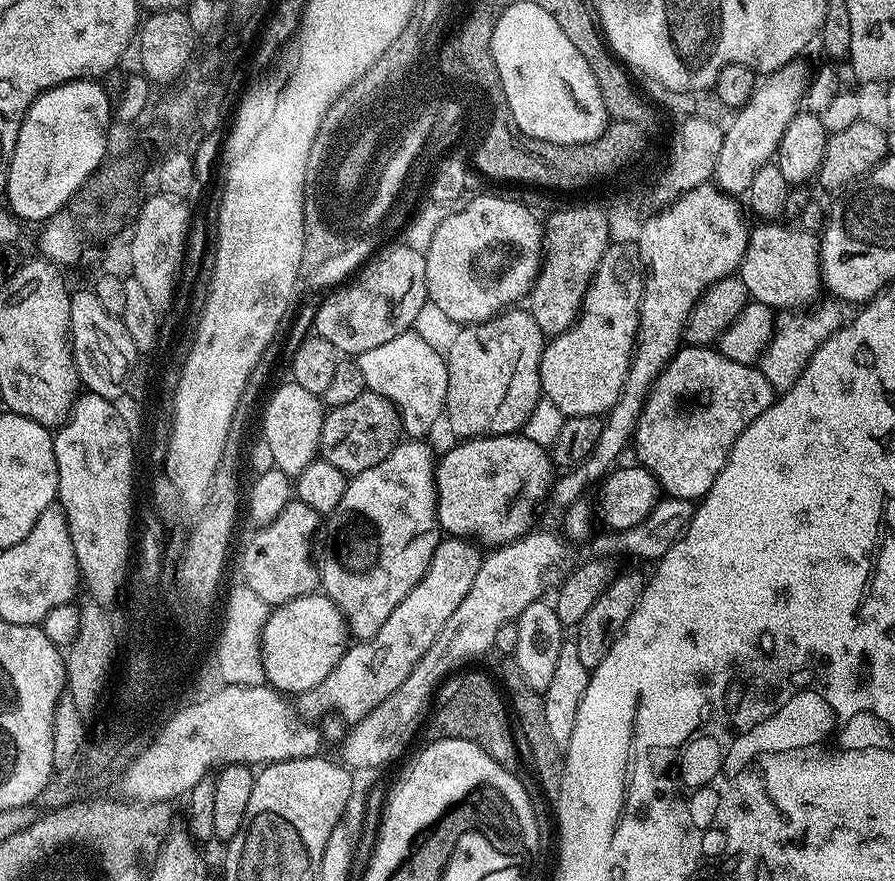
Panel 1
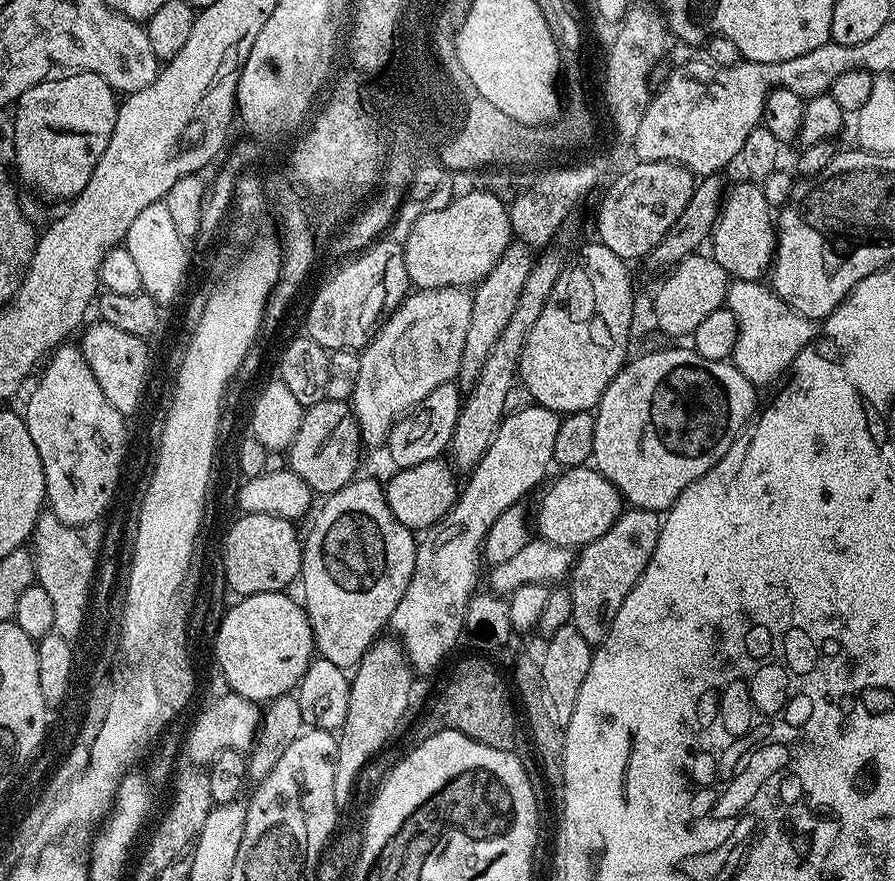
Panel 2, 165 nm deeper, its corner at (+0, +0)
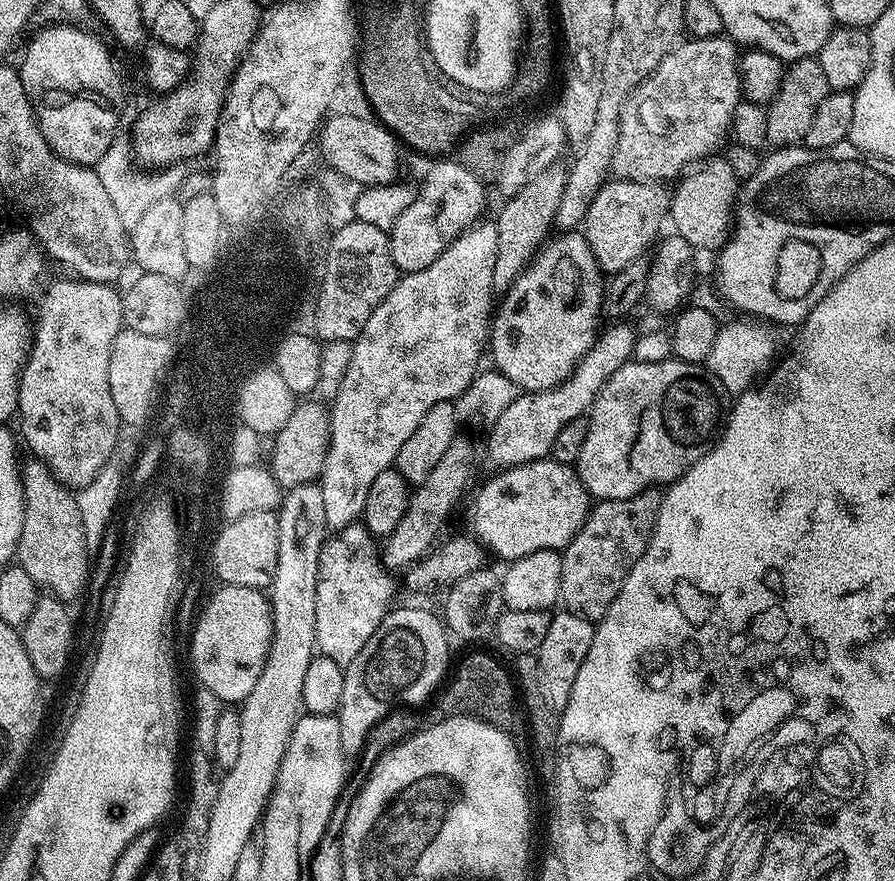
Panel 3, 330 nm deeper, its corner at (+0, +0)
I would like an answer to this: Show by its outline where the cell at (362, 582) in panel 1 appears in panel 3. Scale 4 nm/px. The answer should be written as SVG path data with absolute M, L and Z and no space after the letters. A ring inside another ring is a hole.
M348 544L326 546L320 555L316 583L316 647L319 655L346 666L358 658L358 650L378 630L393 607L396 584L374 551L359 552Z

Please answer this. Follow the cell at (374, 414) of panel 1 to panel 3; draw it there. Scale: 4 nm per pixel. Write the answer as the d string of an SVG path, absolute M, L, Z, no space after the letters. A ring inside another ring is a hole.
M312 398L297 403L290 418L286 418L286 426L282 426L282 430L275 432L277 441L270 457L270 471L281 489L287 490L294 486L319 481L320 475L324 472L331 433L330 412L323 403Z

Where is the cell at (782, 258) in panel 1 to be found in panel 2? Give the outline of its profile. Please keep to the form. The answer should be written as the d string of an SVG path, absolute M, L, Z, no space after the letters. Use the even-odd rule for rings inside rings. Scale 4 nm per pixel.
M743 182L727 189L724 203L720 206L720 216L712 225L710 237L710 255L712 259L722 266L722 270L728 272L732 280L754 280L763 281L769 275L772 267L772 257L776 255L776 230L774 227L774 208L768 205L764 192L759 183Z

